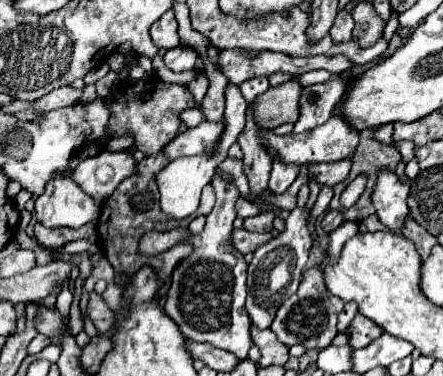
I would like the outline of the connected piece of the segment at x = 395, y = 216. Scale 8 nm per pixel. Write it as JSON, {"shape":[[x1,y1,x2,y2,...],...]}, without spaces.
{"shape":[[382,168,378,172,378,180,371,195,372,204,380,222,386,224,392,232,400,232,400,228,404,226,404,220,408,216,408,192,408,184,404,184,392,170,388,172,386,168]]}

